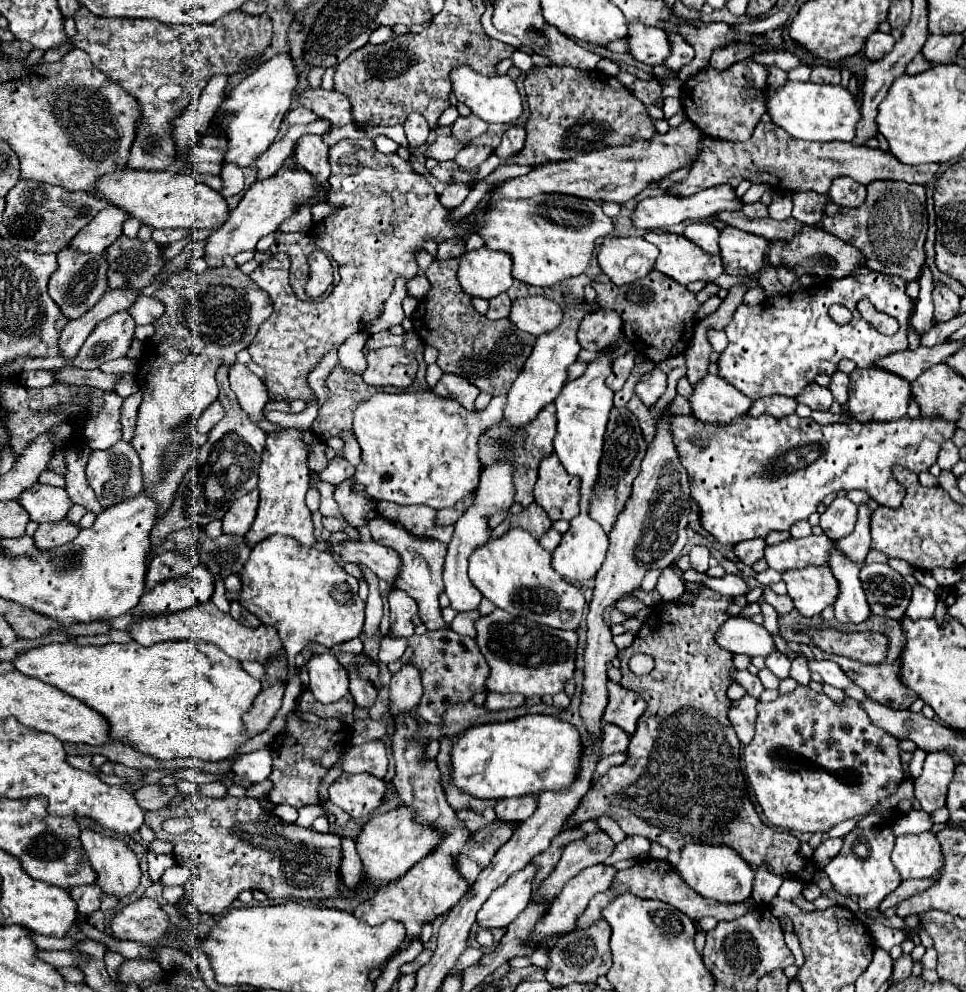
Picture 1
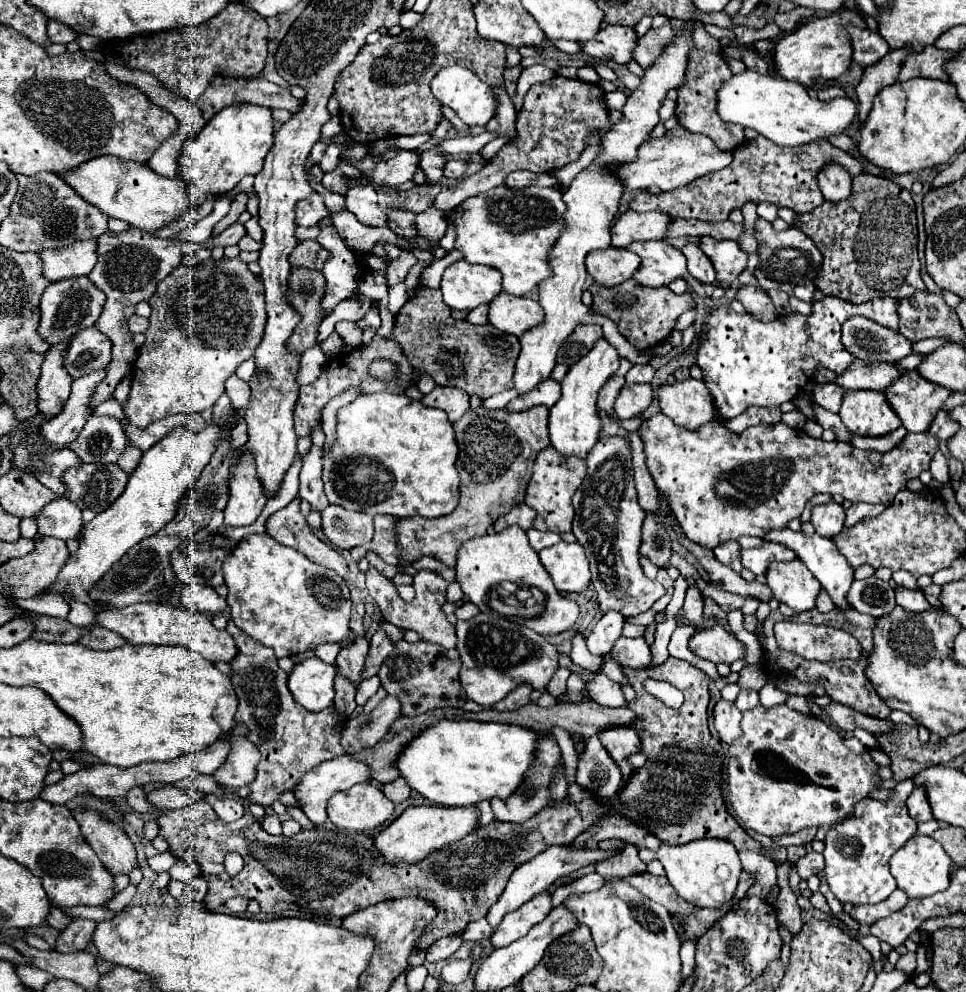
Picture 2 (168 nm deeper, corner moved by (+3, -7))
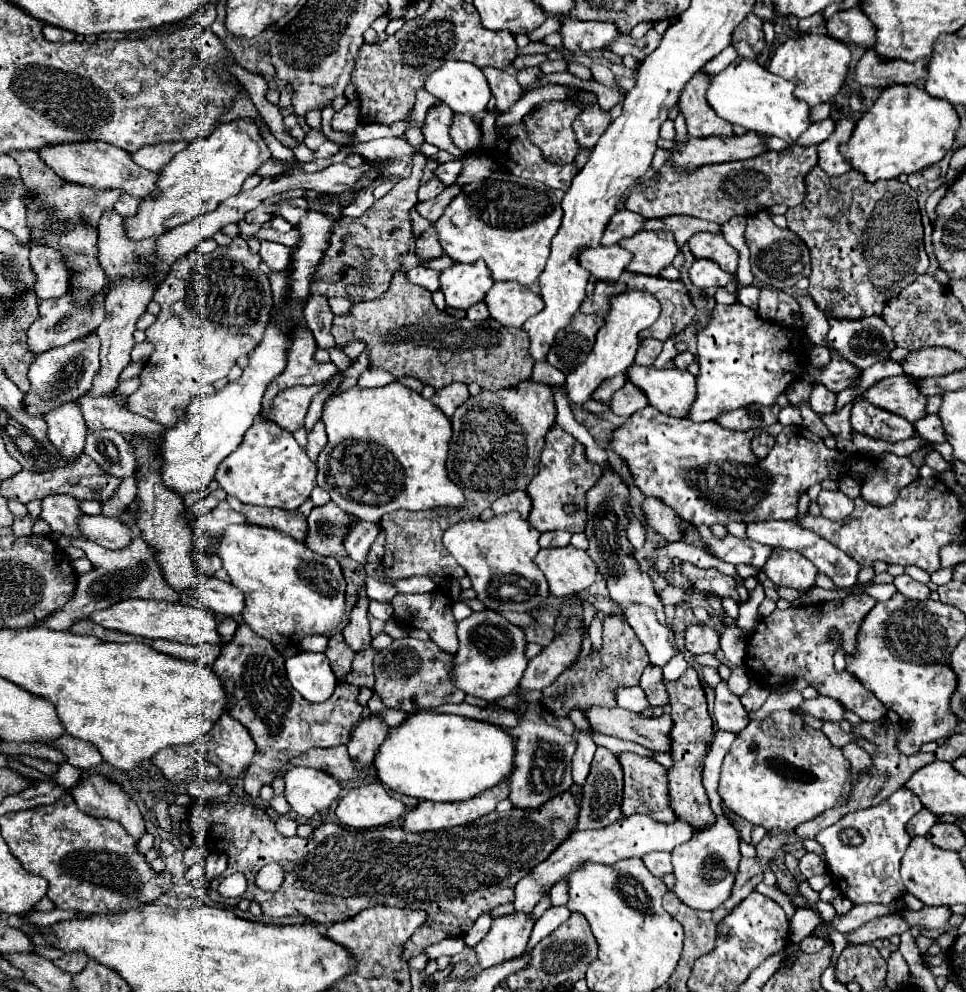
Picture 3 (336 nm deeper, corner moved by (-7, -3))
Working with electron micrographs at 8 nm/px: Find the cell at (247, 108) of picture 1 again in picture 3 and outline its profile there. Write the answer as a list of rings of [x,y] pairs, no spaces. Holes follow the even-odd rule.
[[[234,120],[220,124],[210,136],[190,142],[162,170],[156,182],[158,192],[146,196],[134,216],[124,218],[124,232],[130,240],[158,238],[164,232],[194,220],[200,214],[212,212],[228,196],[236,196],[248,176],[270,158],[270,150],[260,136],[258,126],[250,120]],[[166,226],[166,228],[164,228]]]

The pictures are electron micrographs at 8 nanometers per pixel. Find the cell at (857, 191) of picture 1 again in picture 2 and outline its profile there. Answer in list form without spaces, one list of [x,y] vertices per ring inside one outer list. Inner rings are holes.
[[[830,164],[830,166],[822,168],[822,172],[818,176],[818,186],[820,186],[826,200],[842,202],[842,200],[850,198],[852,178],[842,166]]]

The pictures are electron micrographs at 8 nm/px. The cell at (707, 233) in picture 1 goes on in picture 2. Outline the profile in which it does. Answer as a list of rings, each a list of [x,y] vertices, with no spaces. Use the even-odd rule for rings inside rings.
[[[686,244],[682,248],[682,254],[688,258],[688,272],[700,280],[700,282],[714,282],[716,272],[710,264],[710,258],[702,252],[700,244]]]

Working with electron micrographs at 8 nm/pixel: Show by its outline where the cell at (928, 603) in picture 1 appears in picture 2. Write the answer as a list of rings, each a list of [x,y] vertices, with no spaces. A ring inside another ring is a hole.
[[[898,586],[896,588],[896,602],[906,610],[906,612],[924,612],[930,608],[928,600],[924,598],[924,594],[920,590],[908,590]]]

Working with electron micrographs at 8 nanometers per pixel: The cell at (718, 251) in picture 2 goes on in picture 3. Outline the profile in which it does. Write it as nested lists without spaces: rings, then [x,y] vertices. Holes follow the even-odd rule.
[[[712,232],[692,234],[688,246],[694,258],[708,258],[716,262],[724,272],[736,274],[738,252],[724,240],[722,234],[712,234]]]

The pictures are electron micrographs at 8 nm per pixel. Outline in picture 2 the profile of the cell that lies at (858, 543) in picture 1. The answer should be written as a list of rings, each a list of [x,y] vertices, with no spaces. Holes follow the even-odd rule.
[[[858,502],[858,504],[852,504],[848,510],[846,510],[846,520],[844,520],[844,528],[852,528],[856,522],[864,520],[864,518],[872,518],[872,516],[878,516],[884,512],[886,506],[882,504],[866,504],[866,502]]]

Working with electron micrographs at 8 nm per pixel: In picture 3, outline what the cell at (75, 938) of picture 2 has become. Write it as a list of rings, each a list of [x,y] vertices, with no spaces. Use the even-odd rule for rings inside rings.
[[[72,952],[72,954],[64,954],[60,960],[54,960],[54,964],[60,968],[60,970],[64,970],[64,972],[68,972],[68,974],[78,974],[78,972],[82,972],[84,970],[84,966],[86,966],[86,962],[88,962],[88,956],[84,956],[84,952]]]

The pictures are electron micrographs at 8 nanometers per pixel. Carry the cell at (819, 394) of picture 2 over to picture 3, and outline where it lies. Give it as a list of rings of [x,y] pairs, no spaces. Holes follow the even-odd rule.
[[[816,384],[812,394],[810,394],[810,406],[812,410],[822,416],[822,414],[830,414],[834,410],[834,404],[836,404],[836,394],[828,392],[828,388]]]

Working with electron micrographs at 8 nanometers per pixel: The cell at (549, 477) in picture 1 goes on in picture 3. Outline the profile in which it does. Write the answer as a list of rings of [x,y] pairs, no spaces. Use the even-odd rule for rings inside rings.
[[[552,424],[550,432],[544,438],[544,448],[540,456],[540,470],[528,484],[526,492],[532,498],[532,510],[528,516],[528,522],[538,532],[550,532],[550,530],[566,530],[570,534],[584,532],[586,528],[586,492],[598,484],[602,478],[602,468],[598,464],[592,464],[584,456],[584,446],[576,442],[574,436],[564,432],[558,424]],[[576,504],[580,510],[576,514],[566,514],[564,506]]]

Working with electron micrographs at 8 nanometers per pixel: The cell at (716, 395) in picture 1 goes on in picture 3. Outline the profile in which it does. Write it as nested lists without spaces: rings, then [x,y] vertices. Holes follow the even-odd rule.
[[[634,362],[632,368],[626,370],[626,378],[646,394],[650,406],[666,416],[684,418],[688,404],[692,404],[692,396],[696,396],[694,376],[688,370],[658,370],[654,366],[648,368]]]

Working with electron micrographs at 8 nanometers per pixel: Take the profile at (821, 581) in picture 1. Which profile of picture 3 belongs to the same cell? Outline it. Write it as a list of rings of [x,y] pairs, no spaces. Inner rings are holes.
[[[772,548],[762,572],[778,586],[810,590],[814,586],[818,568],[796,550]]]

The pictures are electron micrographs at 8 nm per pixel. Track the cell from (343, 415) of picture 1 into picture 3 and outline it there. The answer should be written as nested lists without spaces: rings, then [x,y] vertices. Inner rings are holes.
[[[292,386],[282,390],[270,404],[268,410],[262,410],[260,414],[278,426],[296,432],[304,424],[306,410],[310,406],[310,400],[316,392],[320,392],[324,386]]]

